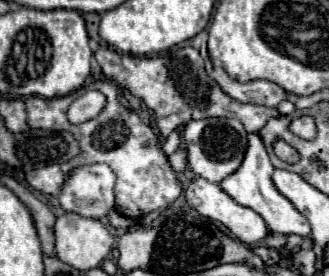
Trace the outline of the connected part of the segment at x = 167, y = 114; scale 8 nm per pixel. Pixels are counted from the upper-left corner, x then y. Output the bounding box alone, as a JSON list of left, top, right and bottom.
[94,46,280,138]

